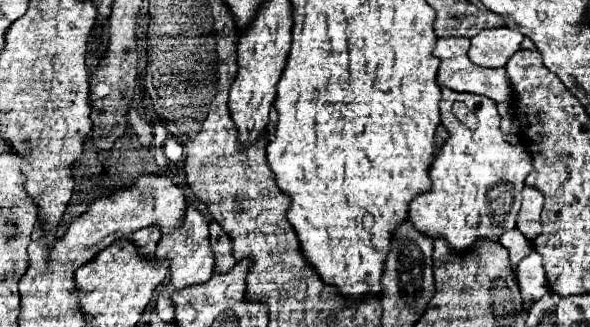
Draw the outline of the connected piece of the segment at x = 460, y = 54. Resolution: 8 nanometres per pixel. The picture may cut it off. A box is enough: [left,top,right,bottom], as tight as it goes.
[433,37,517,103]

